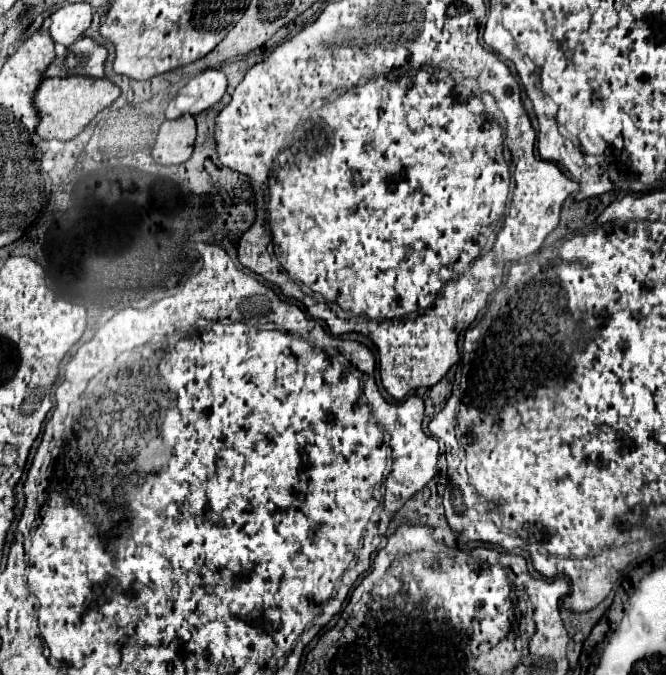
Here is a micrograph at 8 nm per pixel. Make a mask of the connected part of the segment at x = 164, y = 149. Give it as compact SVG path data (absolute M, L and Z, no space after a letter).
M183 114L177 120L165 120L159 128L153 160L163 166L183 164L193 154L195 142L195 118L191 114Z

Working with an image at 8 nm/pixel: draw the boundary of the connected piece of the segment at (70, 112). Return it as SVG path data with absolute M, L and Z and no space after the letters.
M67 76L67 78L45 78L41 88L35 94L35 104L41 114L37 134L45 140L71 140L75 138L103 108L111 106L121 94L121 88L115 86L109 78L91 78L91 76Z

